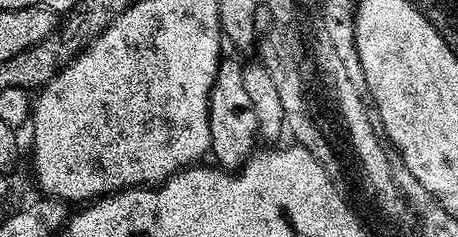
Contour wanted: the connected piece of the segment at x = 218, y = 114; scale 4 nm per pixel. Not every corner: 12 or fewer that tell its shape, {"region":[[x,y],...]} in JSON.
{"region":[[223,58],[210,90],[213,162],[237,172],[259,138],[243,64]]}

